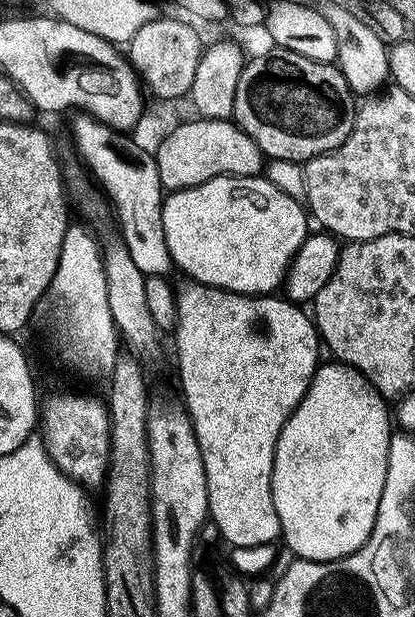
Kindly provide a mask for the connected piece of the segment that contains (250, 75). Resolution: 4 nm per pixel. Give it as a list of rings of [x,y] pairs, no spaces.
[[[275,48],[272,51],[272,54],[259,54],[244,65],[241,80],[237,80],[237,96],[233,100],[233,121],[268,159],[302,164],[313,156],[337,148],[346,140],[353,128],[357,102],[338,65],[309,60],[309,56],[301,56],[292,50]]]

